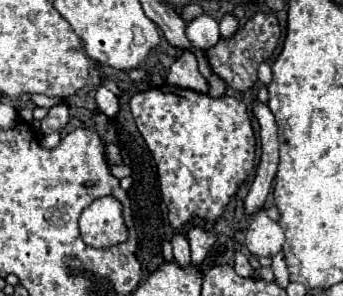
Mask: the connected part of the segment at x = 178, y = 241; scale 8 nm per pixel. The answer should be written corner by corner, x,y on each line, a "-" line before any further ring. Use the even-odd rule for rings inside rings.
177,232
177,234
173,236
171,244
173,244
173,254
175,254
177,262
179,262
181,266
189,264
189,248
187,248
187,238
185,238
185,234
183,234
183,232

